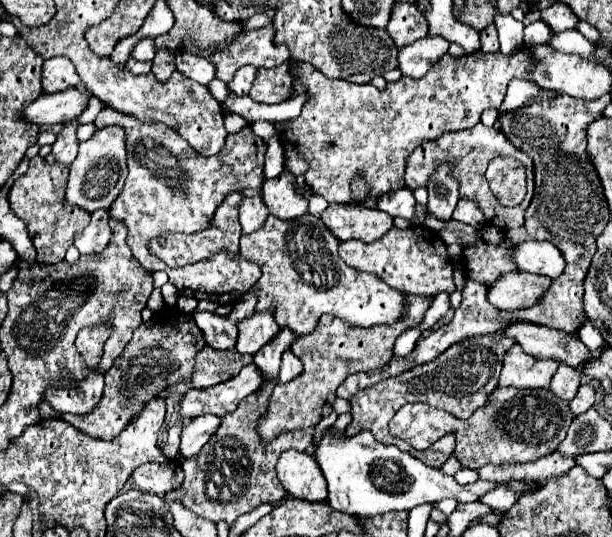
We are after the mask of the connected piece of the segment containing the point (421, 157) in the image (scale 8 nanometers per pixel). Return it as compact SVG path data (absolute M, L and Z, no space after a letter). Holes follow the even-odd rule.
M475 124L473 128L467 128L467 130L457 130L457 132L447 132L431 142L425 142L423 146L419 146L407 160L407 170L405 170L405 184L409 190L415 190L415 188L427 188L431 176L433 176L433 170L439 168L441 164L445 162L451 162L453 164L453 178L459 182L459 196L461 198L467 198L467 200L473 200L479 204L479 210L483 212L485 220L497 228L503 228L503 230L511 230L511 228L519 228L523 226L523 216L525 216L525 210L533 198L533 160L521 152L519 148L515 148L509 138L499 132L497 128L489 128L485 124ZM497 156L513 156L517 158L519 162L523 162L527 166L527 198L515 206L515 208L503 208L495 196L491 194L489 186L487 186L487 180L485 180L485 170L487 170L487 164L489 160L497 158Z

